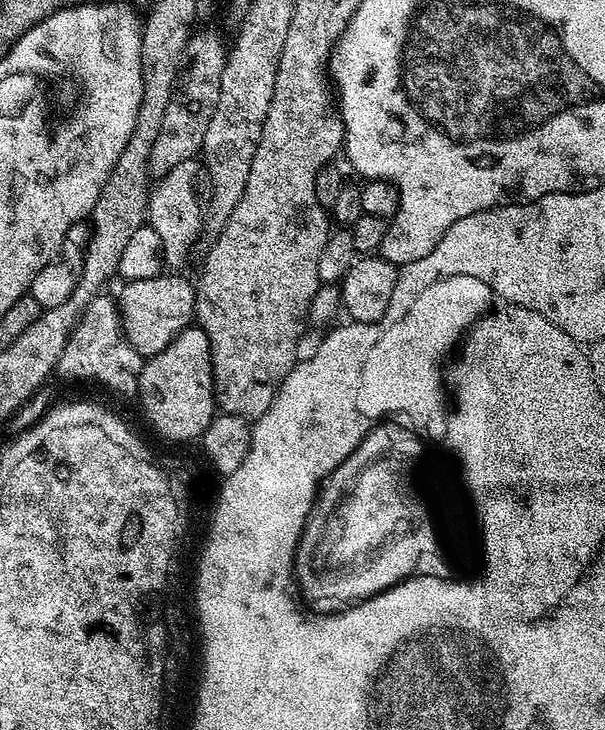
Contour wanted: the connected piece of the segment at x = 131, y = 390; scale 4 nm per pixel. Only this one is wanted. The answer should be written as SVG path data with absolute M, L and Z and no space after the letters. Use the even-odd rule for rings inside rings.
M101 294L93 298L88 309L80 315L80 321L70 334L62 350L62 358L56 363L59 375L72 380L97 380L120 396L135 397L140 383L142 358L124 337L124 325L120 322L120 309L117 301Z

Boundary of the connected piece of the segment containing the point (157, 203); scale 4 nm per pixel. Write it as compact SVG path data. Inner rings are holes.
M199 159L182 162L182 166L174 166L165 176L155 181L148 194L147 223L158 234L160 251L164 253L164 264L176 270L179 264L188 260L196 239L202 236L205 209L202 207L202 188L196 183L202 180L202 164Z

